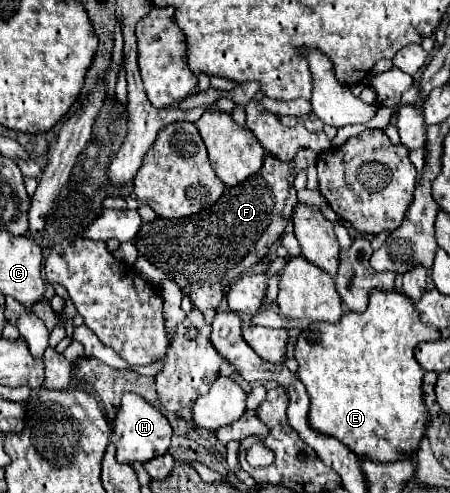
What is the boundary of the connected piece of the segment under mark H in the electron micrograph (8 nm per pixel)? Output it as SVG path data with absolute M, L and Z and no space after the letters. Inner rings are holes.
M123 395L119 413L113 421L113 433L111 433L111 443L115 445L115 457L119 463L145 463L151 461L159 455L165 455L169 449L171 441L171 425L167 417L153 405L145 403L139 395Z

